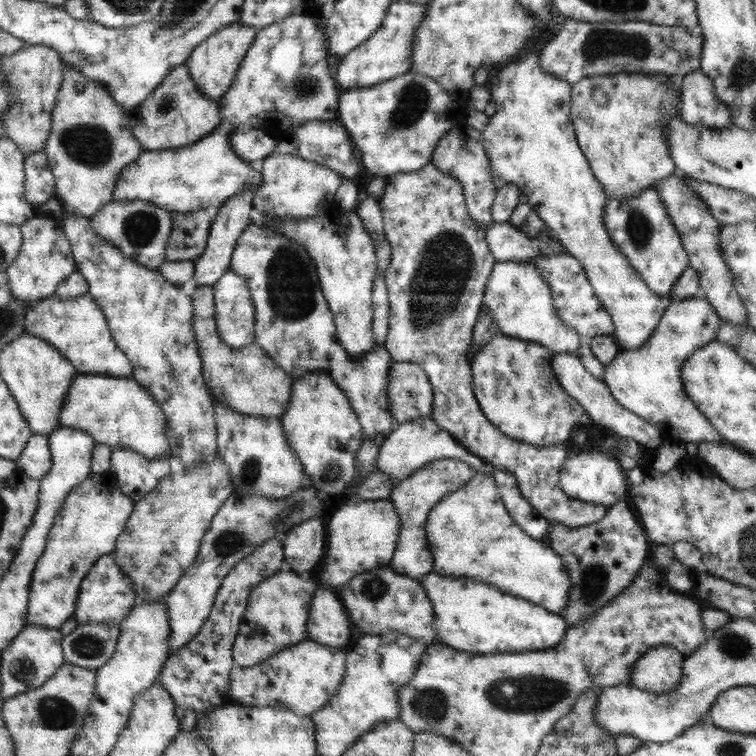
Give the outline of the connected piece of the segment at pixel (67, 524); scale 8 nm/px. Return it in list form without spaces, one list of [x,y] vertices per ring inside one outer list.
[[[90,473],[86,480],[74,486],[66,496],[61,510],[54,518],[46,546],[42,556],[38,559],[32,573],[27,604],[27,622],[30,625],[47,626],[51,629],[59,628],[73,616],[79,586],[88,571],[102,555],[110,555],[114,550],[115,542],[120,533],[126,528],[130,513],[134,510],[133,500],[124,494],[109,475]]]

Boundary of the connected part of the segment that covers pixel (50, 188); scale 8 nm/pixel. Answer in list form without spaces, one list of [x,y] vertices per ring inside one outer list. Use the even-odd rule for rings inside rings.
[[[36,151],[25,158],[25,197],[38,211],[42,204],[55,197],[55,180],[48,168],[44,151]]]

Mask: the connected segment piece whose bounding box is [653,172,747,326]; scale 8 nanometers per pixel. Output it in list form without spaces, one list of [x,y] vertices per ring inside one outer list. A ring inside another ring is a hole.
[[[677,172],[664,178],[662,182],[658,182],[656,186],[653,186],[653,190],[656,190],[662,198],[670,221],[676,226],[682,246],[688,255],[690,268],[696,270],[699,276],[701,297],[710,302],[721,320],[727,320],[730,324],[737,324],[737,326],[747,324],[746,307],[734,288],[733,274],[730,272],[719,244],[720,225],[710,215],[706,203],[698,200],[698,196],[684,184],[682,174]]]

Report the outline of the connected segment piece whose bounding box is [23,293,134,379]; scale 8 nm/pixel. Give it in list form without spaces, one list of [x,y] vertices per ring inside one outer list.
[[[89,293],[70,299],[50,297],[39,300],[27,308],[23,325],[29,335],[55,346],[79,374],[101,374],[127,379],[133,376],[133,366],[126,353],[114,342],[105,314]]]

